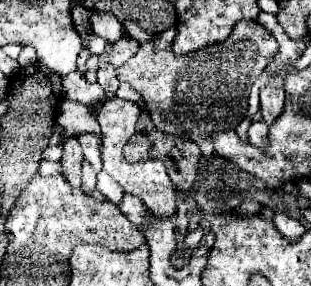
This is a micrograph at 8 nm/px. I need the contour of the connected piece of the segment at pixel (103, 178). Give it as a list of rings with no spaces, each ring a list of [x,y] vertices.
[[[99,172],[97,174],[97,190],[107,198],[107,200],[111,200],[111,202],[119,202],[121,200],[121,196],[123,196],[123,188],[113,180],[113,178],[109,178],[109,174],[107,172]]]

